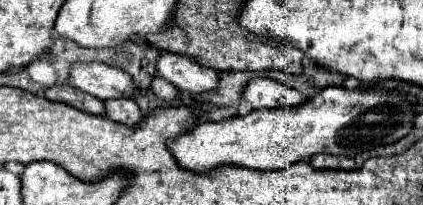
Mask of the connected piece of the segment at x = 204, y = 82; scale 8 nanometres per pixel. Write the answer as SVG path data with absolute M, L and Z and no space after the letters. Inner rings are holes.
M162 53L158 57L156 71L158 71L158 77L172 83L178 91L202 93L202 91L214 89L218 83L218 73L214 69L204 67L194 59L188 59L186 55Z

